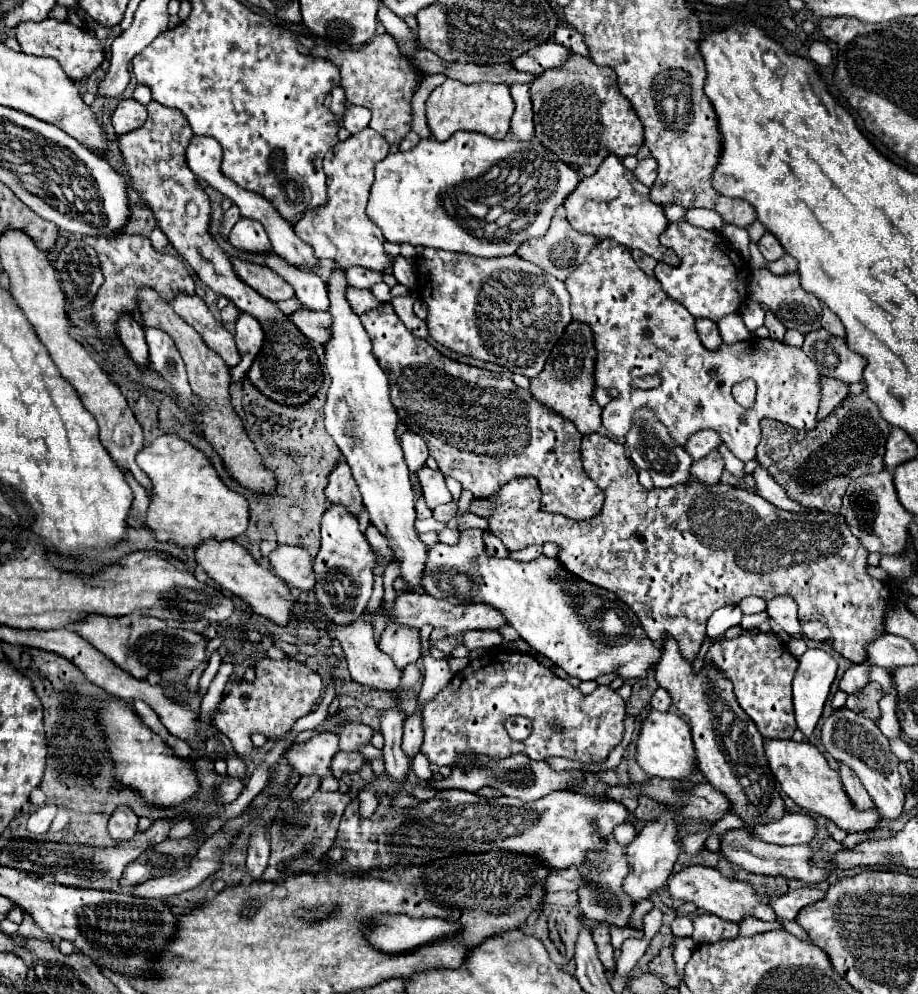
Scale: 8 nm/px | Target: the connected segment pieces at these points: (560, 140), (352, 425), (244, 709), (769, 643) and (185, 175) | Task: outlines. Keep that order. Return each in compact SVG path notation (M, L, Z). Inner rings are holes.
M571 54L561 68L551 68L531 84L535 136L579 176L591 176L607 154L635 156L643 144L643 126L617 88L613 68L601 68L589 58Z
M337 266L327 282L327 290L329 290L329 314L331 314L331 338L325 344L325 368L331 376L331 386L327 392L327 402L325 402L325 430L329 432L329 436L335 440L335 444L339 446L343 458L347 460L347 464L351 466L353 478L361 490L363 496L363 504L369 510L371 522L381 530L381 534L385 534L389 538L389 544L395 552L395 558L401 560L401 578L409 584L409 590L417 590L421 588L421 574L425 568L425 560L427 560L427 546L419 540L417 532L415 532L415 492L411 488L409 482L409 470L401 452L401 444L397 440L397 426L399 426L399 416L397 410L391 404L389 398L389 382L385 372L379 368L373 352L371 352L371 340L359 320L359 314L351 308L351 304L347 302L345 294L347 294L347 274L345 268Z
M261 658L257 664L257 678L251 684L235 684L231 692L219 702L219 710L213 716L213 726L231 740L239 756L249 756L253 752L251 734L261 732L269 740L281 740L301 716L307 716L313 710L321 692L321 676L309 670L305 664L295 660L279 662Z
M770 629L757 636L739 636L733 640L717 640L709 648L705 660L715 664L725 676L733 682L733 692L741 704L741 708L755 722L757 730L763 738L791 738L795 732L795 712L793 712L793 696L791 682L797 672L797 658L789 652L787 644L783 644Z
M151 102L147 106L147 124L135 132L117 138L119 150L125 160L125 168L131 176L131 186L139 198L151 208L159 222L159 228L169 238L173 248L189 262L197 276L221 296L227 296L241 312L255 316L265 330L265 344L253 366L249 368L249 380L271 400L297 406L307 402L323 382L319 358L311 342L289 322L289 318L277 308L275 302L265 300L245 282L241 282L229 264L227 254L211 236L211 204L205 190L201 190L197 176L185 162L185 148L193 138L189 122L179 110L169 110L163 104Z

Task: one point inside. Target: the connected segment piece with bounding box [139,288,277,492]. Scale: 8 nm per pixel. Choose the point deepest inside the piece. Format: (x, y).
(209, 377)

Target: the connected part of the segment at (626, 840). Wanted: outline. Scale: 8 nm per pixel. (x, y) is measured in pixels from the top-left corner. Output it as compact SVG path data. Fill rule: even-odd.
M621 824L617 830L615 830L615 840L621 844L621 848L625 848L627 844L630 844L636 836L636 830L633 825Z

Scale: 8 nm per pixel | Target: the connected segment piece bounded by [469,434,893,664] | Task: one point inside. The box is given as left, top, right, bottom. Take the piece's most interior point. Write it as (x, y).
(674, 566)

